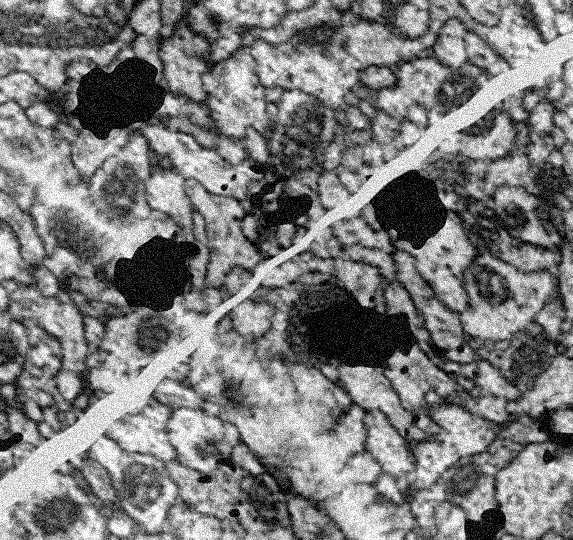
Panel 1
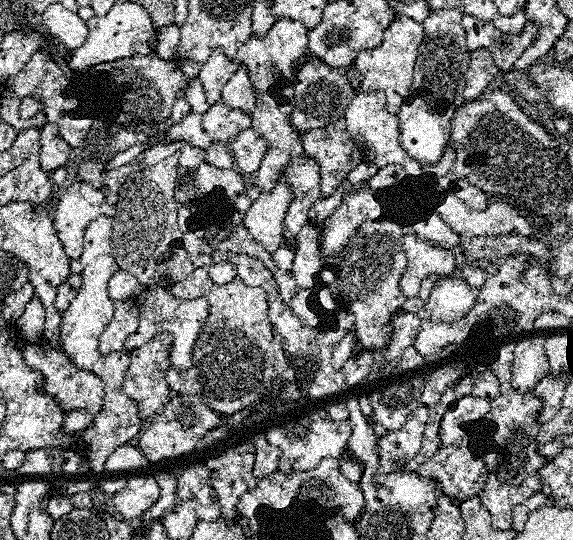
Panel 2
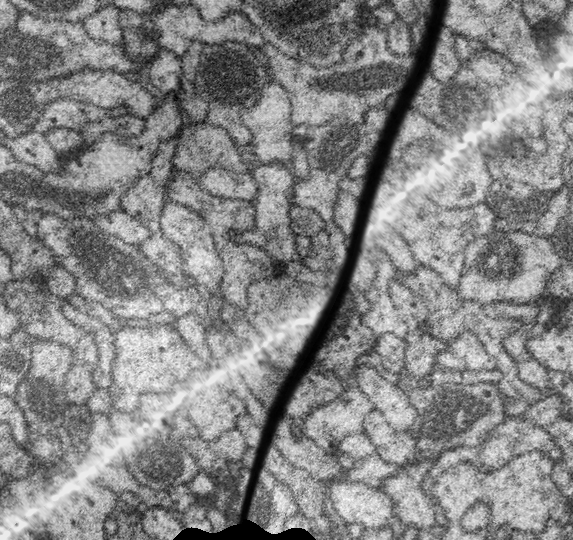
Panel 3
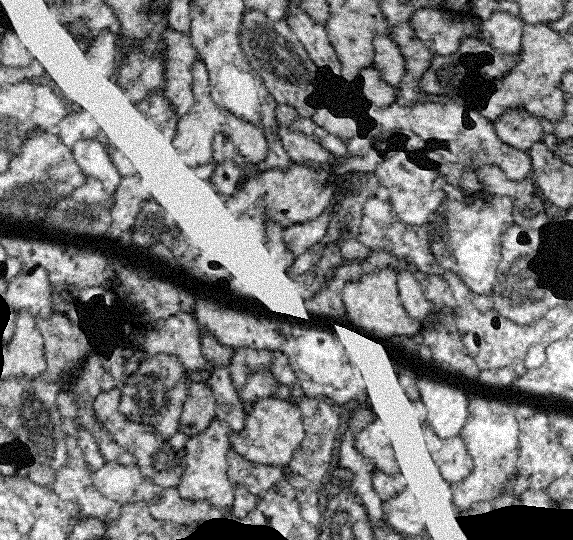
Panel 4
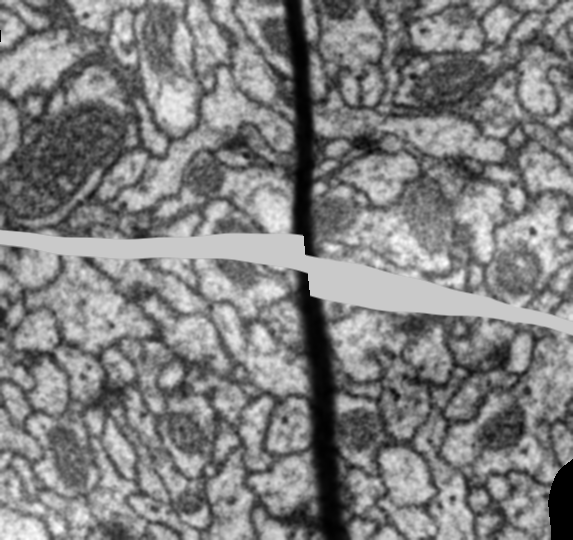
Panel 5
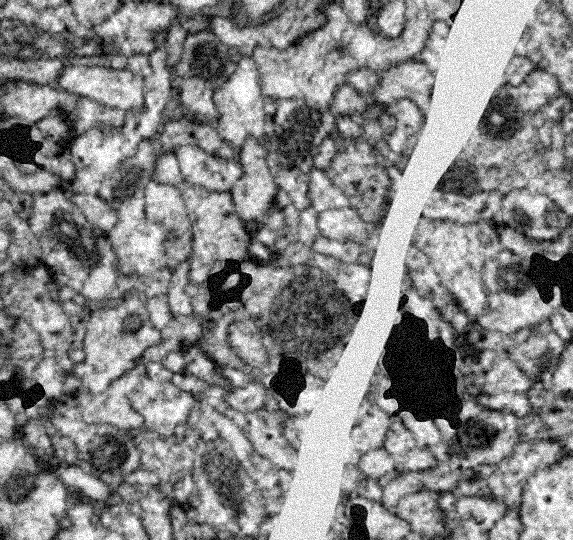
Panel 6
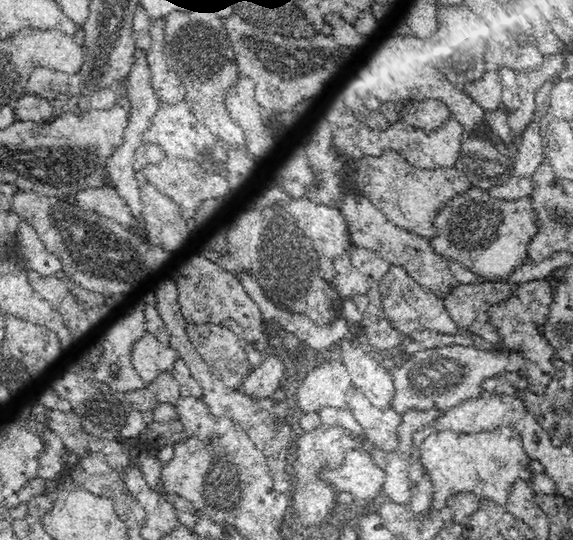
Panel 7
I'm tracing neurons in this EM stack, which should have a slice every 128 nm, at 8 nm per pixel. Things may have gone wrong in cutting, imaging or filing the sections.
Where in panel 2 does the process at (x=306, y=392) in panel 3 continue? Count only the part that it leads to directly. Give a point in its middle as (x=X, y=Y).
(x=302, y=431)

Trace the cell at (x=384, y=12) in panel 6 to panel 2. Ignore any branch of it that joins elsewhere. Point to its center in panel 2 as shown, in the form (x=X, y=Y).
(x=125, y=31)

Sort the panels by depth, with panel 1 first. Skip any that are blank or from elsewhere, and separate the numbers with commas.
1, 6, 3, 7, 4, 5, 2

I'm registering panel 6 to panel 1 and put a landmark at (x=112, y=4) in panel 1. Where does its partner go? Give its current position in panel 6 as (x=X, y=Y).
(x=119, y=20)

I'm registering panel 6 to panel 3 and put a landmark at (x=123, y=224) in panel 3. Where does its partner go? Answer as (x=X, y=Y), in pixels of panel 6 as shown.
(x=109, y=210)

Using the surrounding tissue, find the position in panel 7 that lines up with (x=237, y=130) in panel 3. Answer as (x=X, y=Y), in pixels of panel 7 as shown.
(x=210, y=109)

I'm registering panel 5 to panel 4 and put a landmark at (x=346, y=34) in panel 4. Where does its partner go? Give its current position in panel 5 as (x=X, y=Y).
(x=331, y=41)

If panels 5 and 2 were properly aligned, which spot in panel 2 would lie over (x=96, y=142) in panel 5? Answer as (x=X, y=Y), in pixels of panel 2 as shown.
(x=503, y=163)

